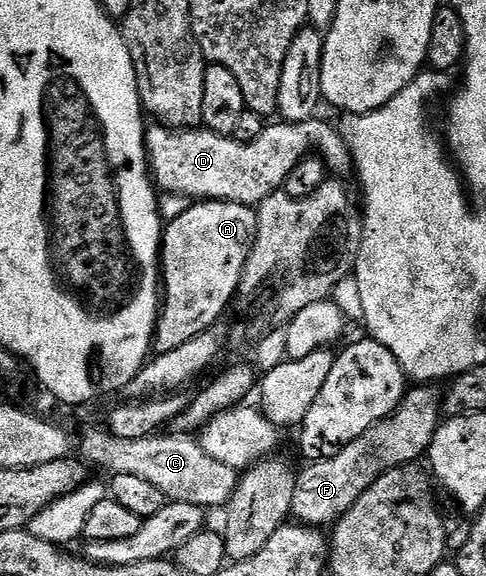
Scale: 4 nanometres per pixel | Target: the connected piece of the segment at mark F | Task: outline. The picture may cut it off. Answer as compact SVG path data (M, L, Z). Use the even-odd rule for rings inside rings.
M414 386L407 391L406 396L400 402L400 406L394 411L394 415L385 420L376 422L360 438L356 438L348 446L338 449L337 453L329 458L319 459L311 468L306 468L298 476L296 494L292 498L292 516L297 523L307 526L333 525L347 510L388 470L398 467L400 464L413 464L421 461L429 453L430 443L436 434L439 424L444 419L444 400L434 386Z

